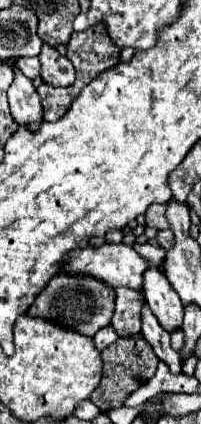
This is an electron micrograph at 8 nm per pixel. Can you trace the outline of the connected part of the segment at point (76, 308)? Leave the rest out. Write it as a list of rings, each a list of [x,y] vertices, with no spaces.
[[[57,274],[51,282],[37,294],[31,304],[29,314],[43,316],[67,328],[73,328],[85,336],[95,336],[97,330],[111,324],[115,308],[115,292],[105,286],[101,280],[91,276],[73,276],[73,274]]]

